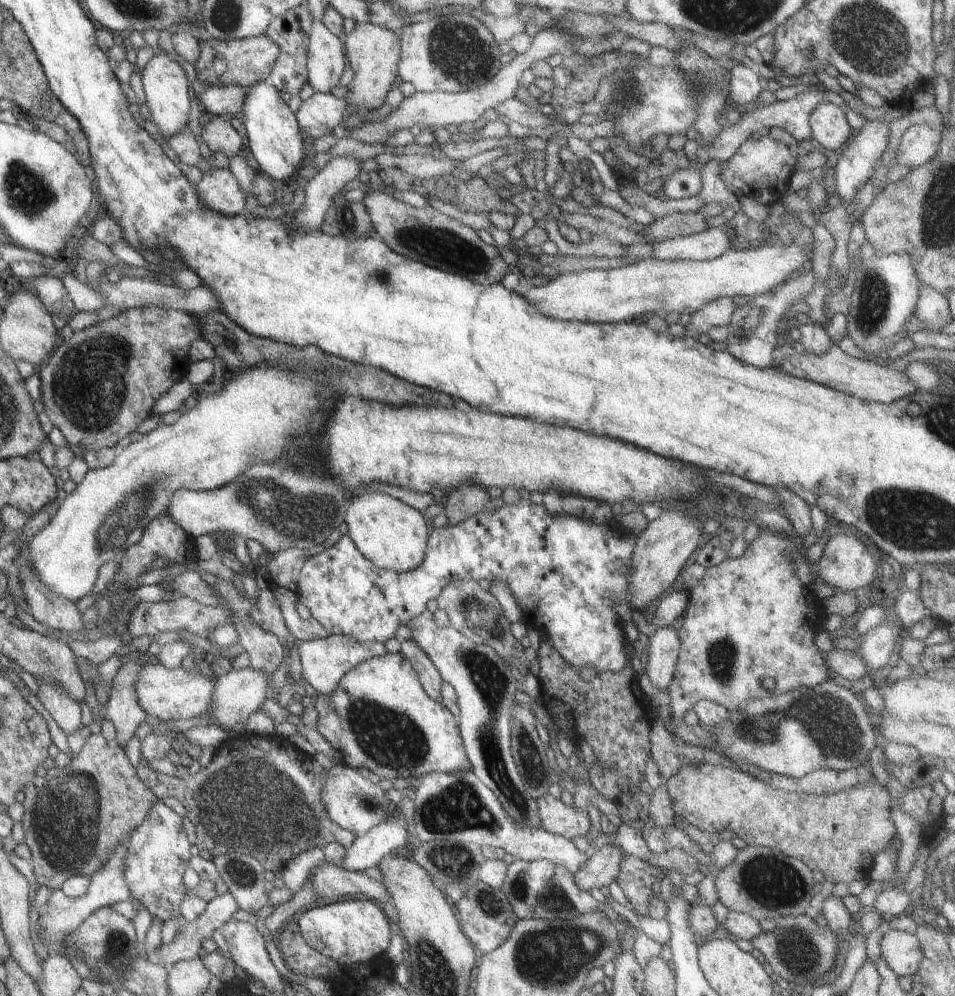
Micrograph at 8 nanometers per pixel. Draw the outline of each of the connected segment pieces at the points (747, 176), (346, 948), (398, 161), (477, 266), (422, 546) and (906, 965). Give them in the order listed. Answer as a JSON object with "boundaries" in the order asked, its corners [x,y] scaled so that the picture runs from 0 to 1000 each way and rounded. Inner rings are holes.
{"boundaries":[[[[808,130],[798,139],[783,139],[769,153],[769,156],[758,164],[755,171],[755,181],[766,196],[777,195],[787,199],[799,207],[808,207],[819,200],[827,188],[827,177],[831,175],[831,167],[836,161],[836,143],[819,130]]],[[[378,899],[341,910],[331,910],[318,916],[311,928],[323,950],[337,960],[351,965],[358,972],[378,967],[392,968],[393,963],[402,961],[409,942],[405,918],[393,905],[380,902]]],[[[401,154],[393,160],[398,168],[416,168],[440,180],[472,175],[479,164],[479,162],[472,161],[469,158],[465,159],[465,161],[457,161],[452,156],[441,157],[440,155],[416,157]]],[[[396,191],[383,195],[380,208],[396,237],[413,254],[459,271],[483,276],[503,286],[524,284],[533,272],[533,267],[518,246],[512,247],[494,229],[454,209],[432,209],[414,201],[409,193]]],[[[383,495],[368,499],[361,517],[363,536],[373,551],[394,571],[424,574],[436,571],[445,560],[448,530],[441,514],[403,495]]],[[[927,932],[921,952],[929,970],[938,981],[955,981],[964,970],[966,955],[957,938]]]]}

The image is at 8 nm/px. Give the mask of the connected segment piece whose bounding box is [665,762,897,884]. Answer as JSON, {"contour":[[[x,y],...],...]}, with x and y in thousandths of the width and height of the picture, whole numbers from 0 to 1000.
{"contour":[[[738,765],[732,769],[713,769],[711,775],[696,786],[705,803],[706,816],[715,819],[733,834],[749,836],[764,833],[783,848],[807,850],[825,860],[838,863],[848,874],[861,876],[861,880],[872,887],[888,888],[907,883],[911,879],[915,859],[927,853],[939,837],[930,815],[935,797],[915,780],[888,792],[857,798],[813,792],[785,776]]]}

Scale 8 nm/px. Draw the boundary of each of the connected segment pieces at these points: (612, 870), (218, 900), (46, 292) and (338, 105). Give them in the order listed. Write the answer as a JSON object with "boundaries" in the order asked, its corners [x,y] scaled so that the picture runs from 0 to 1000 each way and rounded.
{"boundaries":[[[[640,846],[621,851],[612,869],[600,878],[602,889],[614,896],[620,892],[637,891],[647,881],[652,859],[653,857],[649,854],[649,851]]],[[[240,894],[228,898],[217,907],[215,916],[206,924],[188,934],[178,947],[171,947],[158,957],[159,966],[178,972],[184,966],[207,962],[212,944],[222,942],[221,938],[242,924],[249,914],[248,903]]],[[[54,274],[49,277],[31,278],[25,283],[36,289],[36,293],[52,315],[57,328],[63,333],[80,315],[77,305],[64,279],[60,279]]],[[[330,93],[318,100],[310,112],[312,130],[316,137],[328,140],[346,136],[369,108],[362,98],[352,98],[347,93]]]]}

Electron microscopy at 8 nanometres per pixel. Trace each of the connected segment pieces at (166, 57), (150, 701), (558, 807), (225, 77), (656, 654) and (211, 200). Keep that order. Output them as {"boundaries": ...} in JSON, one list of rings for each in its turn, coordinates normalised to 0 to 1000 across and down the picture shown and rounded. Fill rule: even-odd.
{"boundaries":[[[[163,54],[151,66],[148,73],[153,105],[157,109],[157,116],[160,120],[158,127],[168,138],[172,137],[172,139],[188,134],[190,130],[197,126],[197,117],[201,110],[200,85],[191,66],[178,54]]],[[[153,665],[142,685],[143,703],[153,717],[170,723],[200,722],[216,718],[221,713],[222,697],[226,683],[214,681],[214,677],[197,675],[191,669],[172,670],[171,668]]],[[[575,797],[565,799],[562,809],[566,831],[574,836],[600,843],[605,839],[614,840],[620,830],[614,812],[605,812],[601,808],[593,809],[588,803]]],[[[276,33],[268,37],[241,41],[220,39],[217,42],[209,42],[209,46],[210,55],[204,63],[207,80],[221,84],[250,85],[253,87],[260,87],[269,81],[280,80],[295,52],[292,45],[285,42]]],[[[704,627],[689,628],[687,635],[681,639],[681,652],[676,678],[683,687],[698,695],[706,680],[707,668],[711,659],[711,638]]],[[[240,169],[214,174],[203,185],[203,192],[210,207],[225,215],[245,218],[258,211],[255,197]]]]}

